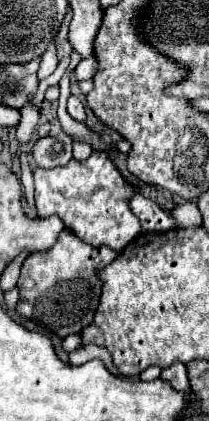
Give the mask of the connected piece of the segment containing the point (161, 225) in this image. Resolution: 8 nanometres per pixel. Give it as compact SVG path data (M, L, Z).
M142 194L132 198L130 208L140 218L142 232L164 232L176 226L174 218L168 212L164 212L156 202L144 198Z

